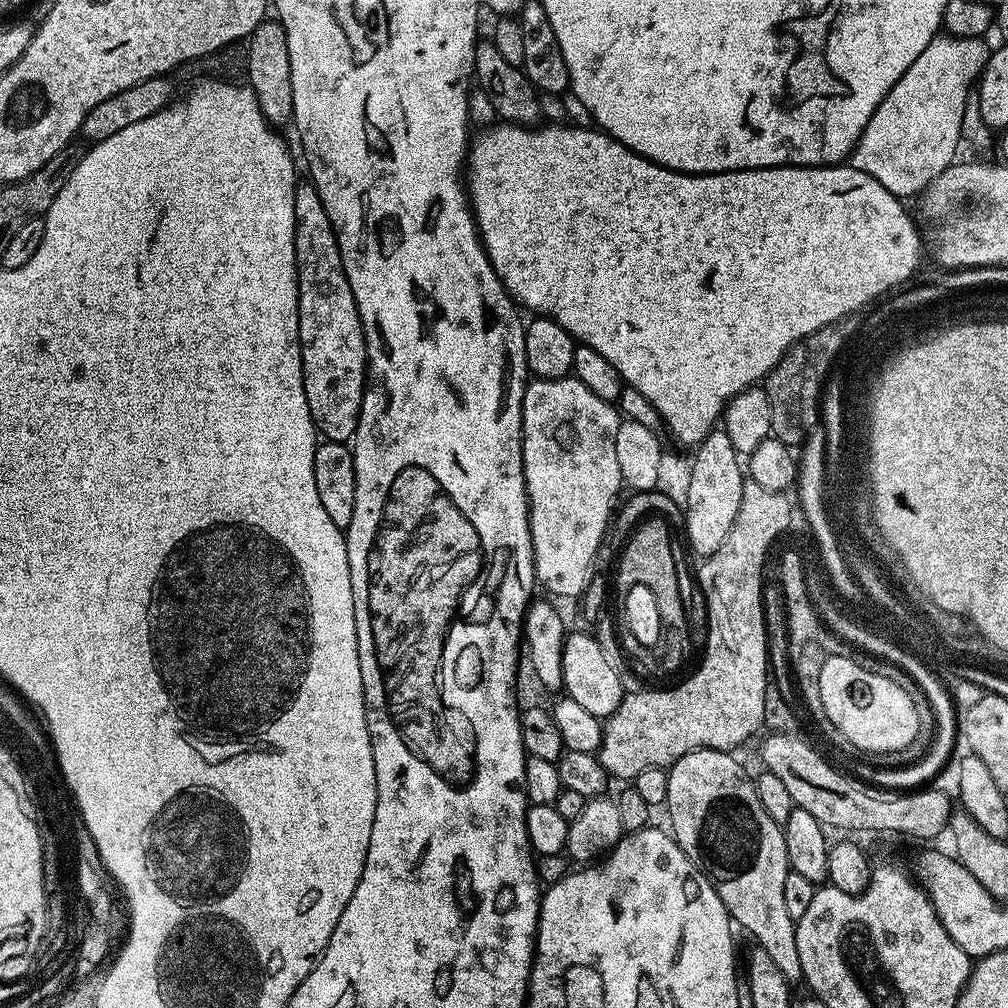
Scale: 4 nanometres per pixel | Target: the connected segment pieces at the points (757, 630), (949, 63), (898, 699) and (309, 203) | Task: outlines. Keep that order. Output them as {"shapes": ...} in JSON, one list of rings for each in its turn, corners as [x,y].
{"shapes":[[[[751,478],[745,479],[744,485],[742,486],[742,506],[738,506],[738,514],[734,518],[734,526],[730,526],[730,534],[726,534],[726,542],[722,542],[722,546],[718,546],[718,550],[714,550],[714,554],[710,554],[709,556],[703,557],[702,563],[704,564],[700,568],[700,588],[704,591],[704,604],[708,607],[708,645],[704,648],[704,661],[700,664],[700,669],[697,670],[696,673],[693,674],[689,680],[684,680],[681,682],[677,688],[656,688],[653,692],[632,692],[629,691],[624,697],[622,698],[622,702],[618,706],[618,710],[614,710],[614,714],[610,714],[607,719],[603,721],[604,725],[604,737],[602,738],[602,742],[600,743],[600,750],[598,753],[598,759],[600,764],[605,768],[606,772],[608,773],[609,777],[615,778],[616,776],[620,780],[620,782],[632,782],[636,776],[642,774],[644,770],[650,770],[651,768],[662,768],[662,769],[669,769],[672,767],[674,762],[678,762],[678,758],[682,758],[686,754],[690,754],[694,750],[698,750],[699,748],[713,748],[714,750],[718,750],[719,752],[732,752],[736,750],[736,747],[739,744],[744,744],[747,742],[748,739],[751,738],[752,735],[755,734],[756,731],[763,729],[764,725],[764,708],[763,703],[765,701],[765,691],[766,691],[766,684],[770,681],[770,651],[768,652],[768,628],[764,625],[764,559],[768,556],[768,547],[771,546],[772,543],[776,540],[776,535],[779,534],[780,531],[783,530],[784,527],[787,526],[788,523],[792,520],[792,506],[794,510],[794,504],[791,500],[788,501],[789,497],[782,492],[775,492],[774,490],[766,490],[763,486],[758,486],[758,482],[754,482]]],[[[938,34],[914,58],[914,66],[894,82],[894,86],[882,98],[882,102],[874,110],[870,122],[865,126],[860,141],[852,149],[850,157],[851,167],[862,170],[870,174],[886,190],[890,190],[894,195],[901,198],[915,197],[923,192],[924,188],[942,170],[946,170],[957,159],[956,147],[962,144],[960,131],[962,130],[962,114],[966,109],[967,95],[974,91],[974,83],[977,81],[979,74],[984,71],[985,64],[988,63],[990,48],[984,45],[983,39],[958,38],[947,34]]],[[[825,655],[818,678],[825,715],[846,738],[864,751],[901,750],[909,745],[917,731],[914,702],[895,682],[864,670],[852,656]]],[[[311,182],[297,183],[294,190],[294,222],[296,223],[296,277],[298,278],[298,314],[300,315],[300,353],[302,354],[302,366],[304,367],[304,389],[306,390],[306,402],[310,406],[310,414],[316,423],[316,431],[325,441],[348,442],[356,435],[356,427],[360,421],[360,407],[364,401],[364,389],[368,376],[368,347],[364,341],[364,327],[362,318],[358,314],[358,306],[354,302],[354,290],[350,290],[350,282],[346,278],[346,270],[342,266],[342,254],[336,241],[336,232],[332,228],[330,218],[326,214],[326,206],[322,206],[322,198],[318,198],[318,190]]]]}

